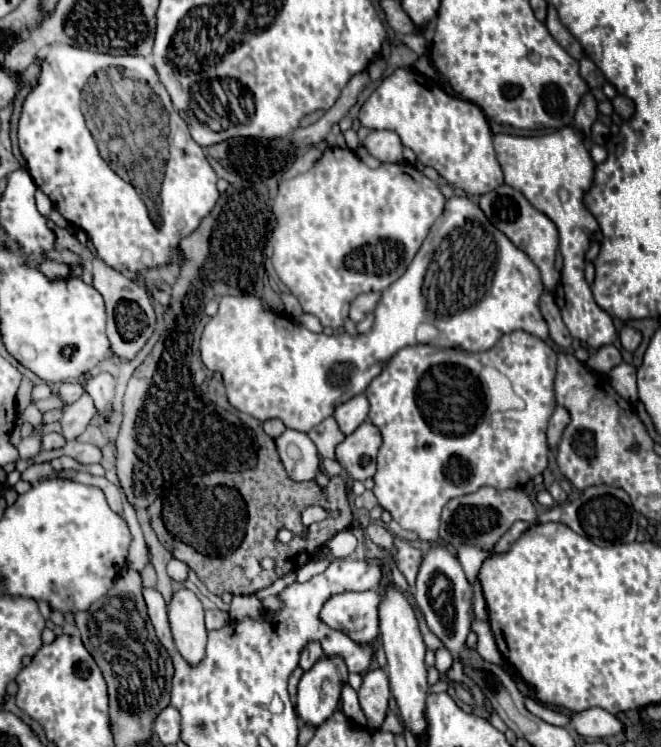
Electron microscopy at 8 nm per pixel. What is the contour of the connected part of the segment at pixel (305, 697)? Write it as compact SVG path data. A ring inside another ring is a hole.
M321 658L299 682L295 702L297 716L311 728L321 726L337 710L345 678L347 666L343 666L341 658Z

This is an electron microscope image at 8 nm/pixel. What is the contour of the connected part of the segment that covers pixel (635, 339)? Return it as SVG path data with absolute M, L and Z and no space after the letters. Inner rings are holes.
M625 326L621 332L619 332L619 338L621 338L621 346L627 350L627 352L635 352L637 346L641 344L641 332L631 328L631 326Z

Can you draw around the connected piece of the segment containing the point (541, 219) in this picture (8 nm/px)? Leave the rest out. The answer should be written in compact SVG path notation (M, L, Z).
M507 184L499 186L497 190L491 190L491 192L483 194L481 200L479 200L479 208L485 212L485 216L489 218L489 222L497 230L501 230L519 250L523 250L533 260L533 264L541 272L545 288L555 288L557 282L559 282L559 272L553 266L557 244L559 244L555 224L543 212L535 210L519 190L515 190L515 188L507 186Z

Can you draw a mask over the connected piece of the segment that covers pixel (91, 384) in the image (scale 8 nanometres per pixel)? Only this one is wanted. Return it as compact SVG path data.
M99 372L85 380L85 391L95 400L95 408L101 414L111 412L111 402L115 396L115 378L109 372Z

